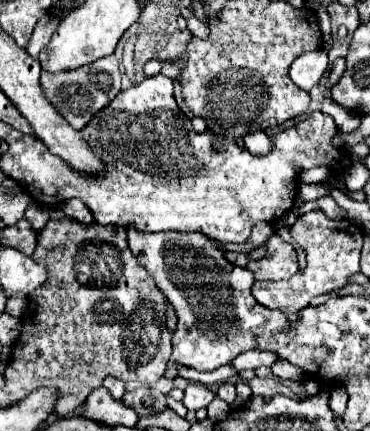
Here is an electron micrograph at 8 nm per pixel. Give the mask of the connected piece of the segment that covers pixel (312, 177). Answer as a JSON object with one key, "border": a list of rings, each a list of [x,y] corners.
{"border":[[[312,168],[312,170],[306,170],[306,172],[302,174],[302,182],[306,182],[306,184],[324,182],[330,174],[332,174],[330,168]]]}

